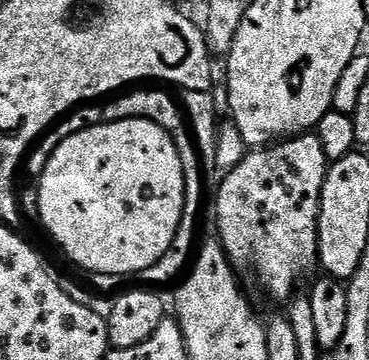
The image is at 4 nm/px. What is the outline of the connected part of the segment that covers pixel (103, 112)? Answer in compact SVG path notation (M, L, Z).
M144 81L129 86L127 89L111 91L108 95L103 96L102 101L89 101L75 108L67 117L61 118L34 147L34 155L36 151L37 160L43 161L54 153L54 149L58 149L58 145L62 145L62 141L66 141L66 137L79 131L85 131L88 127L97 127L103 123L117 123L123 119L148 119L152 123L157 123L162 129L166 129L168 136L176 142L176 148L184 166L184 212L182 221L178 225L178 233L174 237L170 249L157 263L150 265L150 269L146 269L142 273L142 279L145 279L148 282L145 284L148 285L168 283L176 274L179 276L189 266L194 255L194 248L198 243L196 234L200 231L200 211L206 210L207 207L209 210L210 207L210 187L208 191L208 183L204 180L203 161L205 162L205 160L202 158L196 137L192 134L191 126L177 96L175 99L171 93L173 94L171 90L165 89L163 86L149 85Z

